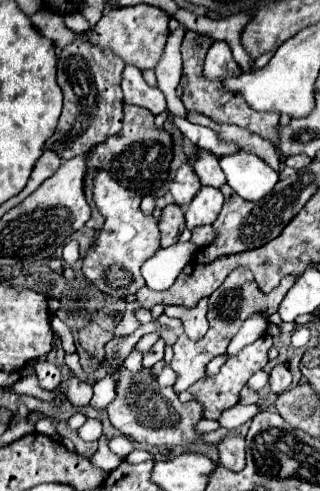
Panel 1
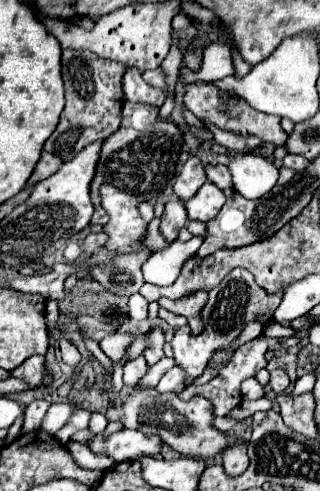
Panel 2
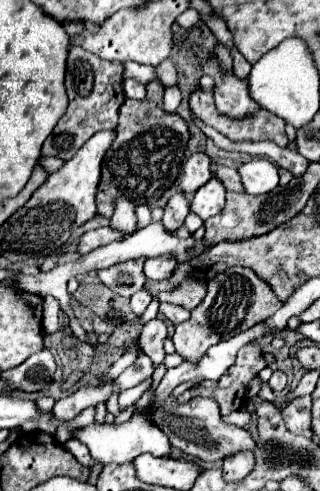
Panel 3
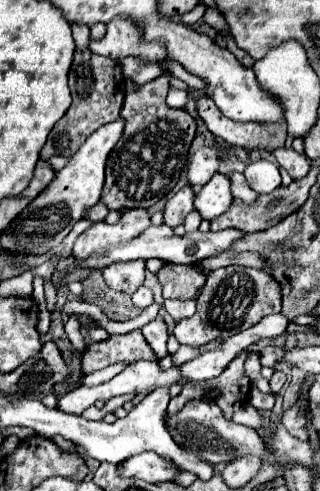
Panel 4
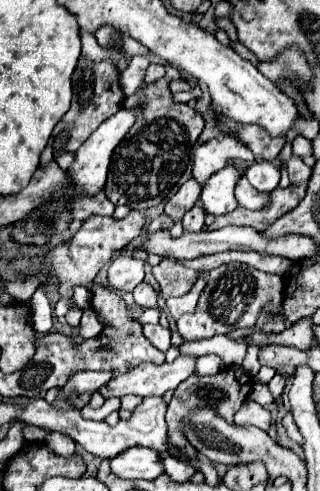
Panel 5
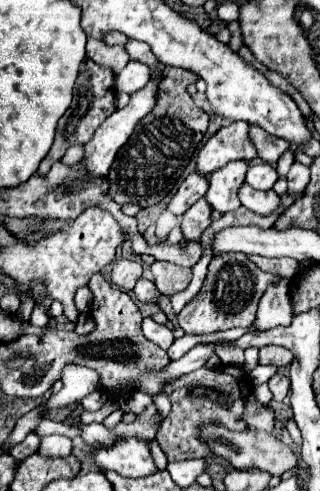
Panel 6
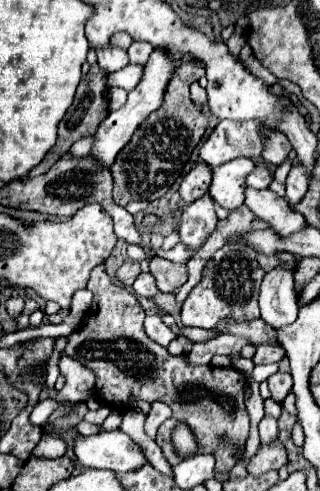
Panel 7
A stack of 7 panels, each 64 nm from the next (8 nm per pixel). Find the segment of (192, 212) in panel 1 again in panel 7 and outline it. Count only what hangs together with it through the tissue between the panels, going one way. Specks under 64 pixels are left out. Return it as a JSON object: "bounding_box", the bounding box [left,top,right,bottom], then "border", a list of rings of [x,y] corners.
{"bounding_box":[210,158,254,210],"border":[[[236,158],[222,166],[216,166],[212,172],[210,196],[224,208],[234,210],[244,204],[246,176],[254,170],[252,158]]]}

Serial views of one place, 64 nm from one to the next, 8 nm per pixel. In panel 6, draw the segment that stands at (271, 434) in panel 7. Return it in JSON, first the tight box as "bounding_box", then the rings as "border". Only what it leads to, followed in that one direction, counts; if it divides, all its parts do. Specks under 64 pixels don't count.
{"bounding_box":[244,404,274,434],"border":[[[246,404],[244,420],[250,428],[256,428],[256,430],[262,430],[262,432],[268,432],[268,434],[274,430],[274,412],[266,406],[254,408],[252,404]]]}

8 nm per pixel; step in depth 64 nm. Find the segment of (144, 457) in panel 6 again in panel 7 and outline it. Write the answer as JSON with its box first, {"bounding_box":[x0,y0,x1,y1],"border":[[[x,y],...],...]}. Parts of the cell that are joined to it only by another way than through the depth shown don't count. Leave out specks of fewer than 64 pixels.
{"bounding_box":[74,432,146,472],"border":[[[100,432],[96,436],[78,434],[74,454],[86,468],[110,468],[114,472],[130,472],[146,462],[142,450],[124,432]]]}

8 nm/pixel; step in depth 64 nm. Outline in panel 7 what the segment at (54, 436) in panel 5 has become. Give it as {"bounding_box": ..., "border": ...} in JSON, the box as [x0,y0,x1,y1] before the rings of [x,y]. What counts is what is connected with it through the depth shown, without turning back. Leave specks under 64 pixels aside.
{"bounding_box":[32,436,66,458],"border":[[[48,436],[48,442],[42,440],[42,442],[34,448],[32,456],[34,456],[34,458],[60,458],[60,456],[64,456],[64,452],[66,452],[66,444],[64,444],[60,438],[50,438],[50,436]]]}

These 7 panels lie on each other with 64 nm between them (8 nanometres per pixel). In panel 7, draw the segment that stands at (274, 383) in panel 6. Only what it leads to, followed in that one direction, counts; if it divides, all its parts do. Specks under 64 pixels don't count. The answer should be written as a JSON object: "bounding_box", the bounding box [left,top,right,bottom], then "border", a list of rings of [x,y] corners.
{"bounding_box":[268,372,292,402],"border":[[[276,372],[268,378],[268,386],[270,386],[272,398],[276,402],[282,402],[286,398],[286,394],[290,392],[290,388],[292,388],[292,376],[288,372]]]}

